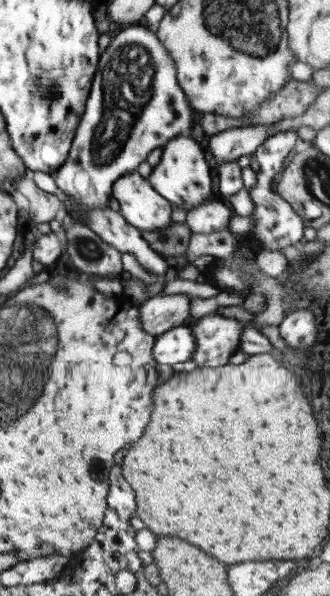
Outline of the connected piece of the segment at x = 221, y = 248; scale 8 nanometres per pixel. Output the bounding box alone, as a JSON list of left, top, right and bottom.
[185,229,241,262]

